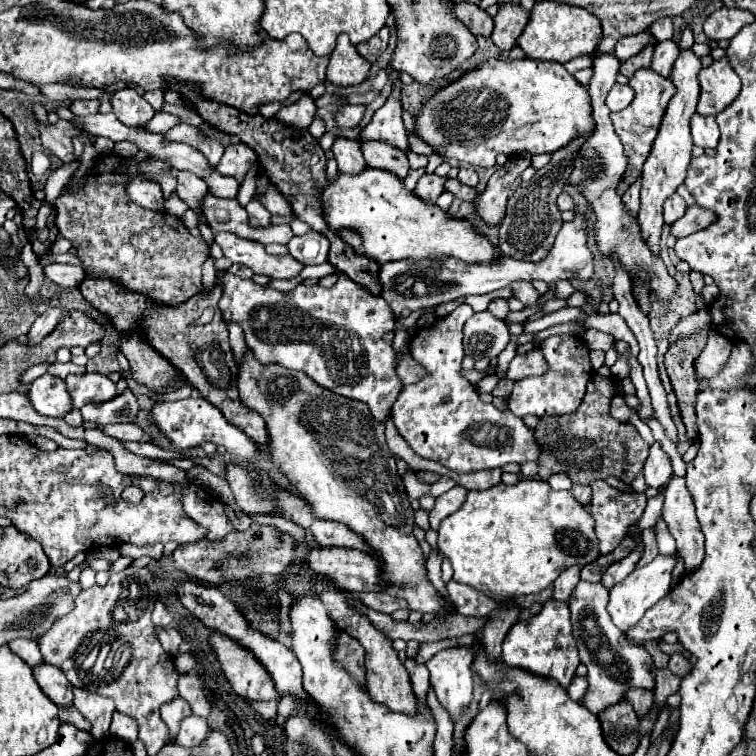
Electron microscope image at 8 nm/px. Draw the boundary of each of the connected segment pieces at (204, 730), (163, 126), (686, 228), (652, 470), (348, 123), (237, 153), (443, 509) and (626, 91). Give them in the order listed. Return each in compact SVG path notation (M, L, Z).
M189 716L183 720L181 724L181 730L175 738L175 742L179 746L185 746L185 748L193 748L193 746L199 746L209 734L209 726L207 726L207 720L205 718L199 718L199 716Z
M157 112L155 118L149 120L149 124L145 124L141 130L151 132L151 134L165 134L169 128L173 128L175 124L179 124L179 118L175 118L173 114L163 114Z
M689 206L685 216L679 218L675 224L671 224L671 234L675 234L677 238L689 236L697 230L703 230L705 226L711 226L717 220L717 214L711 214L711 210L705 210L701 206Z
M655 442L649 450L649 458L645 462L645 468L643 468L643 474L645 474L645 482L649 488L655 488L655 490L661 490L669 478L673 476L673 470L671 470L671 460L669 456L661 450L661 446Z
M341 106L335 112L335 124L339 128L355 128L363 118L365 106Z
M241 142L239 144L229 144L225 148L225 154L223 154L221 162L217 164L217 170L223 176L233 176L237 180L243 180L253 162L257 162L257 154L249 146L241 144Z
M455 486L449 492L445 492L443 496L439 496L435 500L435 508L429 512L429 524L433 530L439 530L439 524L443 518L447 518L449 514L453 514L455 510L461 508L461 504L465 502L467 490L463 486Z
M615 84L609 94L607 94L607 106L611 112L619 112L619 110L625 110L631 100L633 100L633 90L631 86L621 86L621 84Z

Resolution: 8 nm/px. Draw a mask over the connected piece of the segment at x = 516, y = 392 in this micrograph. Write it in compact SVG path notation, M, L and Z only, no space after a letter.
M561 334L561 336L551 336L551 338L543 340L541 350L543 350L545 360L549 364L549 370L543 376L529 376L525 380L515 382L513 392L507 400L507 408L515 416L527 416L527 414L563 416L563 414L571 414L579 408L579 404L585 396L585 386L589 382L589 374L593 374L593 368L589 364L589 350L587 350L585 342L577 336Z

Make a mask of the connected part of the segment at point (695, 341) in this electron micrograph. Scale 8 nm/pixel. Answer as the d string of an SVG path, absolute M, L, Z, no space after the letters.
M709 328L697 330L697 334L691 334L689 338L679 338L677 342L669 344L669 350L665 354L665 366L667 374L673 384L673 392L677 396L677 406L681 410L683 424L687 428L689 442L697 442L699 430L697 430L697 416L695 416L695 400L699 394L699 382L695 376L693 362L703 352L709 338Z

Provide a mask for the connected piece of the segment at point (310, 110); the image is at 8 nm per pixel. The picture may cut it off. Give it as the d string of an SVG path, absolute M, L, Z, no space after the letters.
M305 94L303 98L299 98L295 104L291 106L285 106L283 110L277 112L277 120L283 122L283 124L289 124L289 126L295 126L299 130L305 130L311 126L313 122L313 116L315 116L315 102L309 94Z

